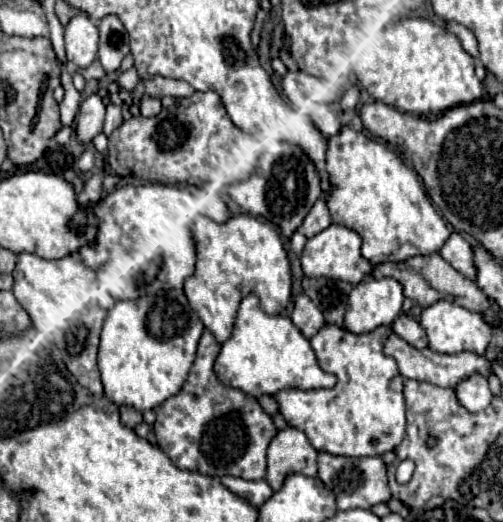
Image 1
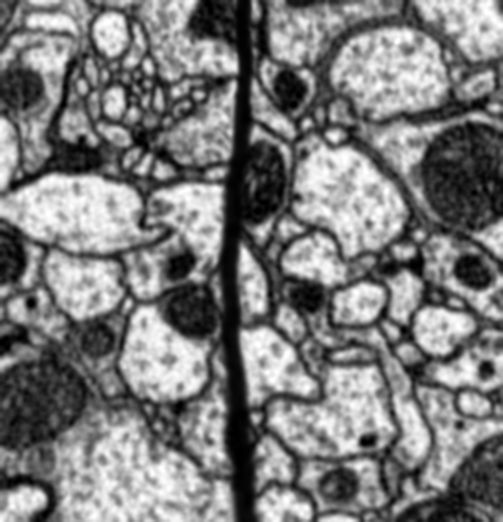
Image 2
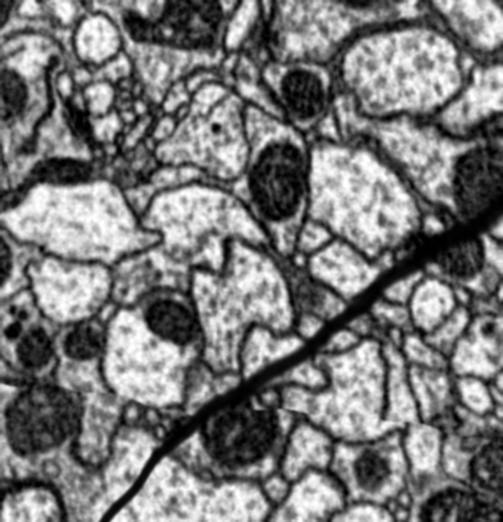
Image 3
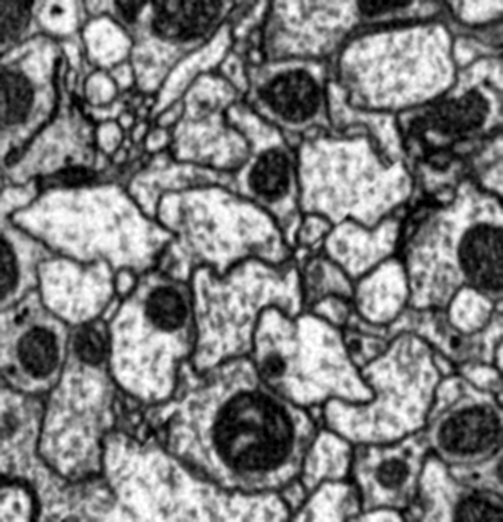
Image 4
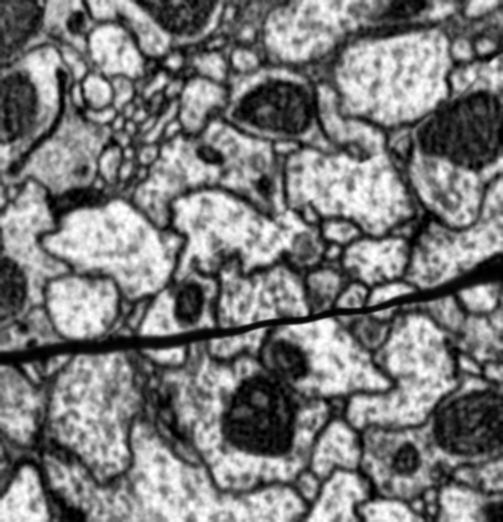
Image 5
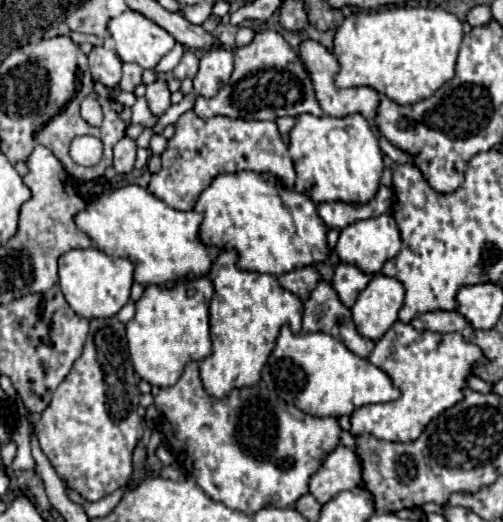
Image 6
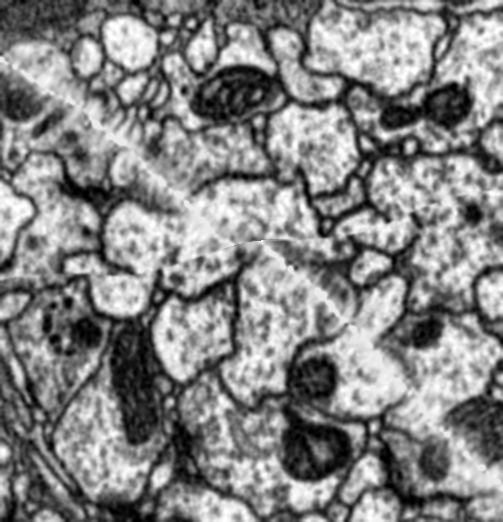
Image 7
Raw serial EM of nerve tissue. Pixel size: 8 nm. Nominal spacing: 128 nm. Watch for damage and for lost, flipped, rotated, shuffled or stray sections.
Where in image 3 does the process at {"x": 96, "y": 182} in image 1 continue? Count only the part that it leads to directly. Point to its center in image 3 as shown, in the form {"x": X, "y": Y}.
{"x": 140, "y": 129}

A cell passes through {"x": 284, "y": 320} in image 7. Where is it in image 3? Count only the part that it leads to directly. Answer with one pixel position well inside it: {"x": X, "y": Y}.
{"x": 254, "y": 289}

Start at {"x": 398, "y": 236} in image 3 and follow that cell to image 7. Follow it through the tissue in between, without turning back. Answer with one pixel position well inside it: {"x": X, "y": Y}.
{"x": 321, "y": 141}

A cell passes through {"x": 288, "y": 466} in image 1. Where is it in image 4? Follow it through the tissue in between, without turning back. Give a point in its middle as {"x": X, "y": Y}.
{"x": 330, "y": 459}

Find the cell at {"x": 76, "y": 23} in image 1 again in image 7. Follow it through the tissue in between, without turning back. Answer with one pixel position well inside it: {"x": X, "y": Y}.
{"x": 132, "y": 44}

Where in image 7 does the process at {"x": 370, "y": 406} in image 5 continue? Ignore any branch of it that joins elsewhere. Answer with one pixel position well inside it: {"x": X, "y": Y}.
{"x": 457, "y": 360}

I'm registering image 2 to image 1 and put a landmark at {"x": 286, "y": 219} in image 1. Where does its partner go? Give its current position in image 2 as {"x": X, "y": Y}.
{"x": 256, "y": 226}

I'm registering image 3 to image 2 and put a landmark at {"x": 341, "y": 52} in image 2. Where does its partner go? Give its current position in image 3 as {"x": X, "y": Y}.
{"x": 356, "y": 55}

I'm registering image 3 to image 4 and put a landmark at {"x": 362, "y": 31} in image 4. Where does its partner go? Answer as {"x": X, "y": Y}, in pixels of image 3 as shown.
{"x": 361, "y": 29}

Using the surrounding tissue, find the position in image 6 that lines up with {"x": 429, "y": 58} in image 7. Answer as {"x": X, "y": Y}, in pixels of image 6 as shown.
{"x": 447, "y": 59}

